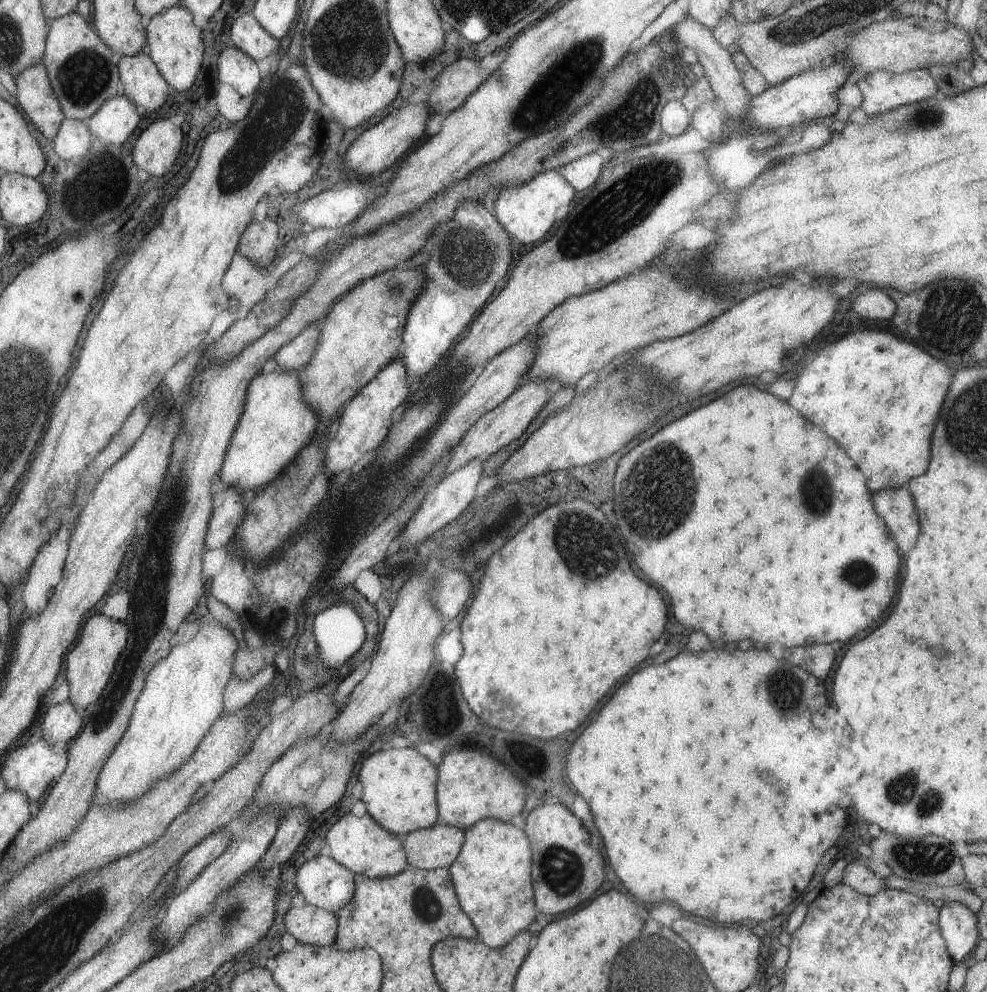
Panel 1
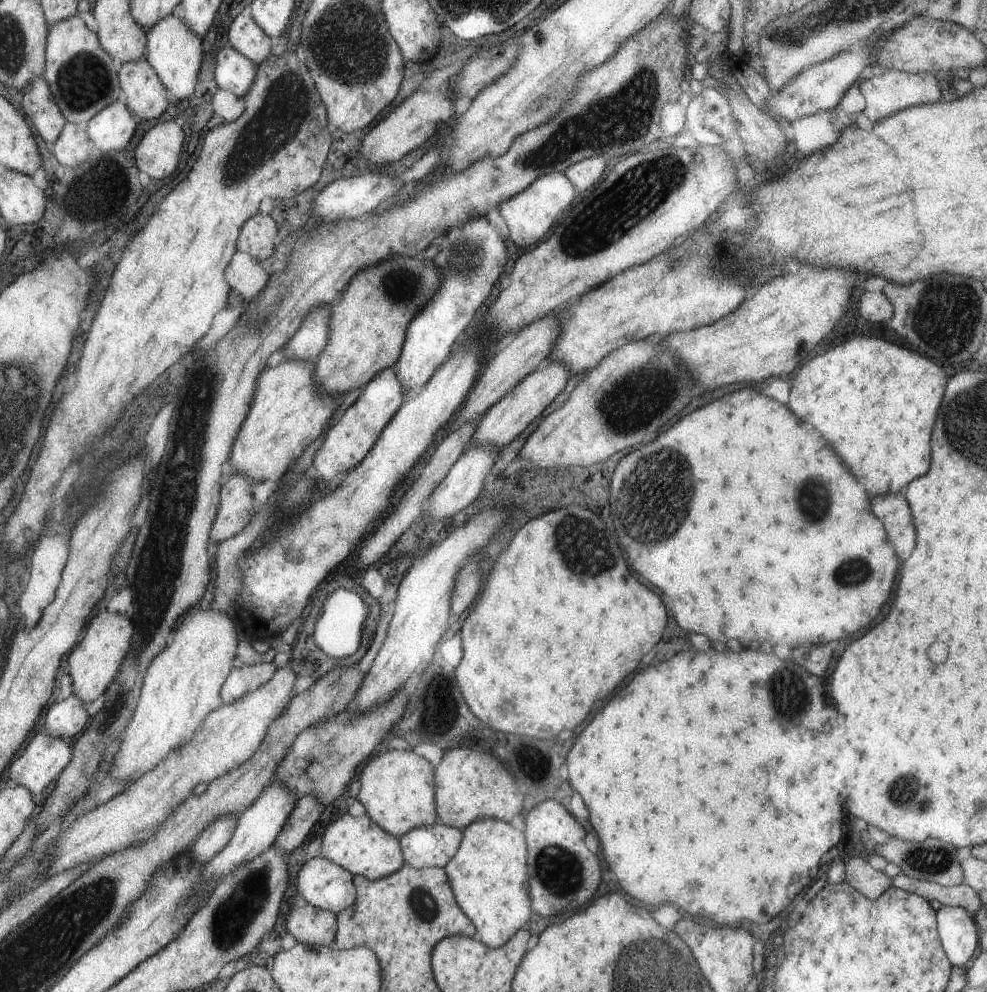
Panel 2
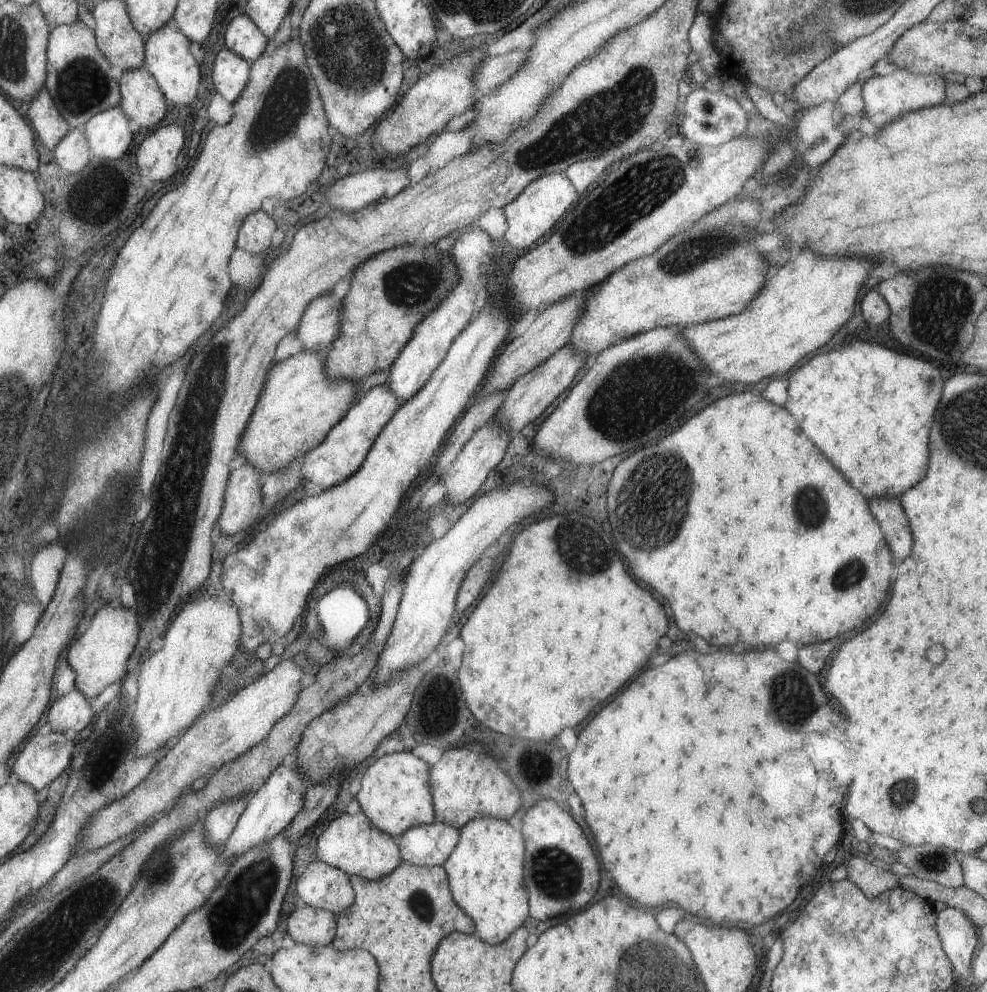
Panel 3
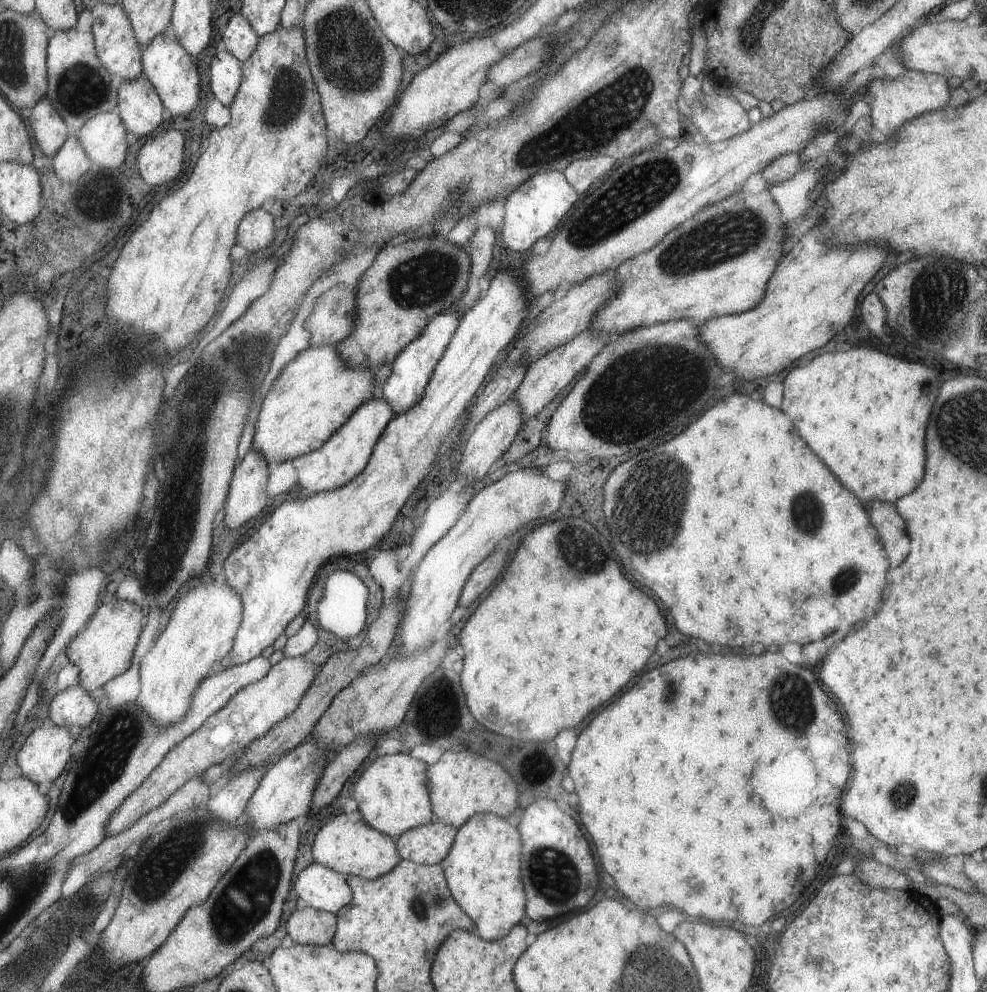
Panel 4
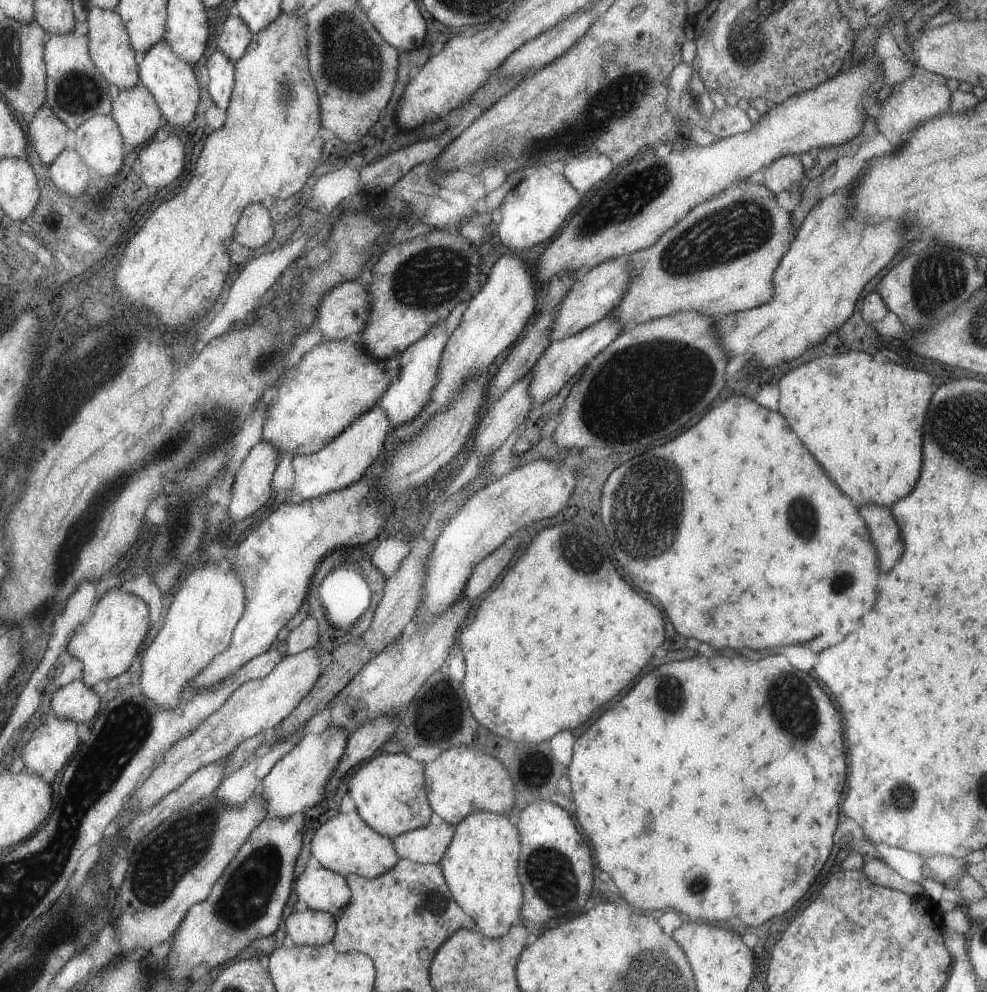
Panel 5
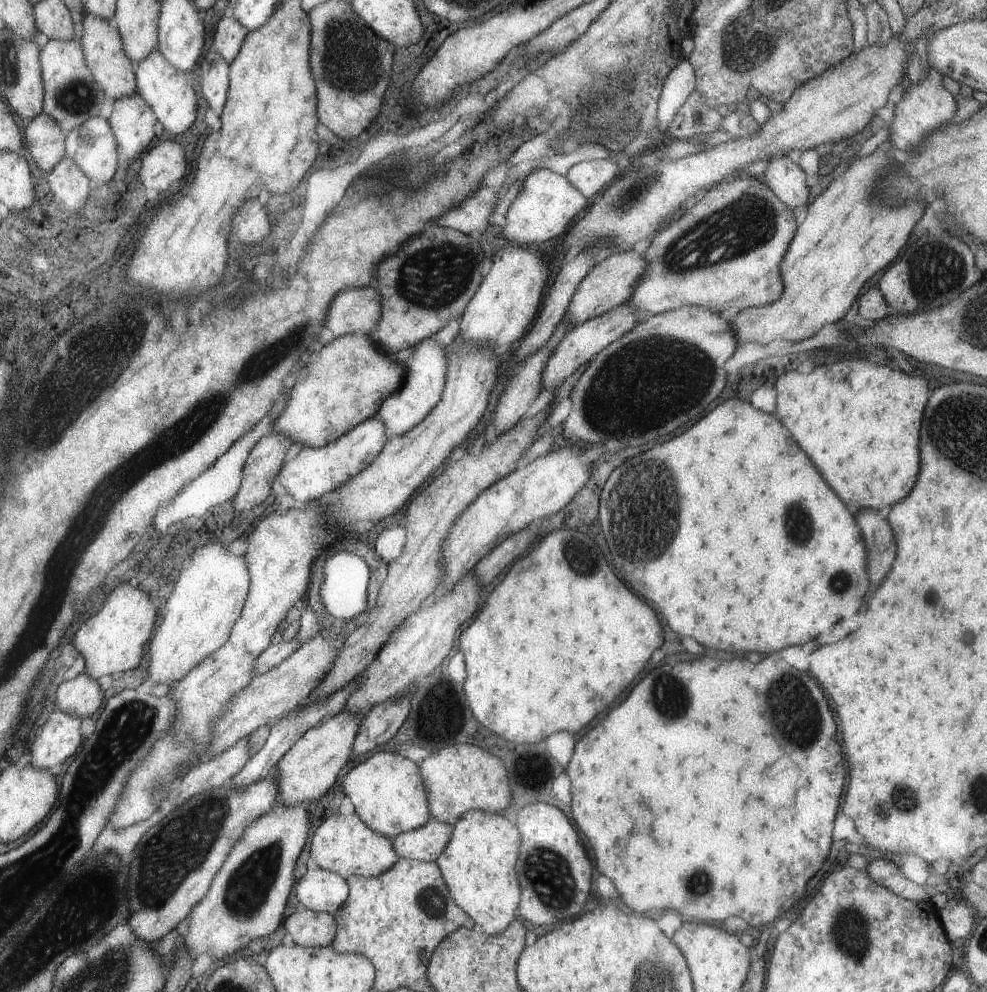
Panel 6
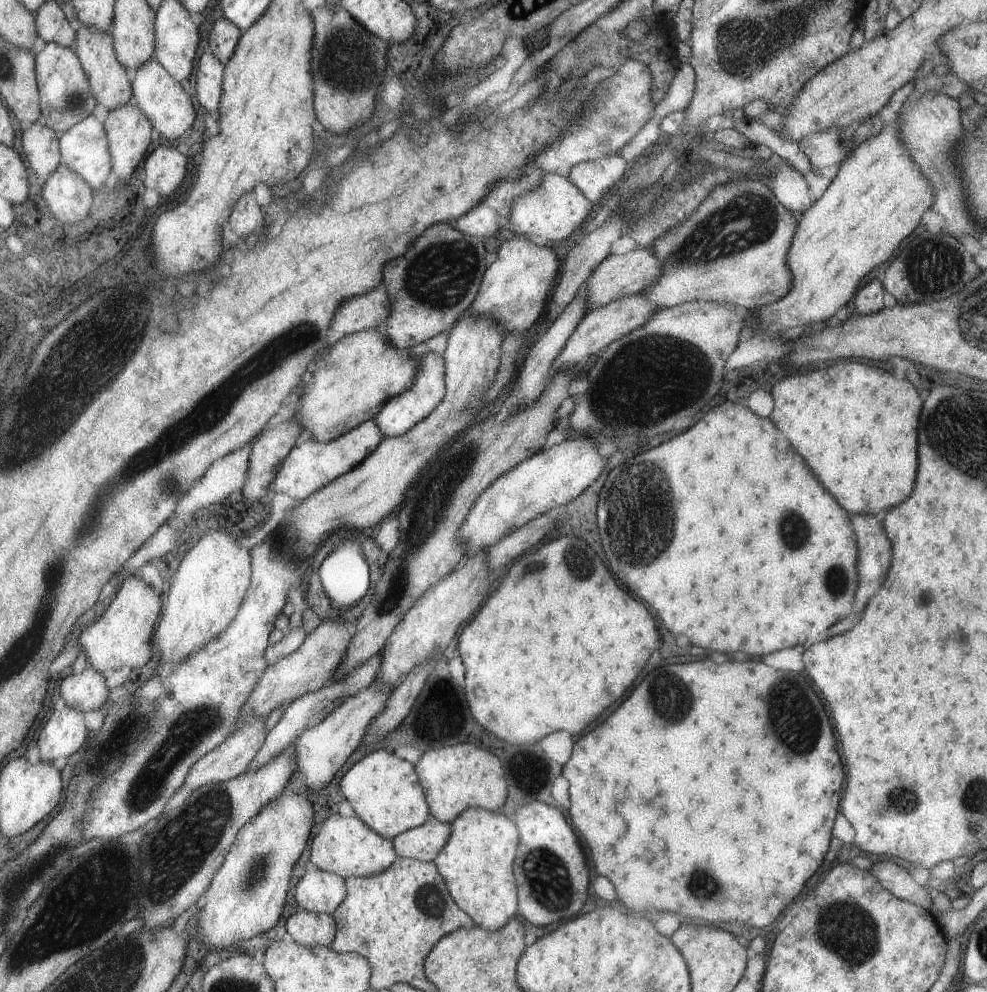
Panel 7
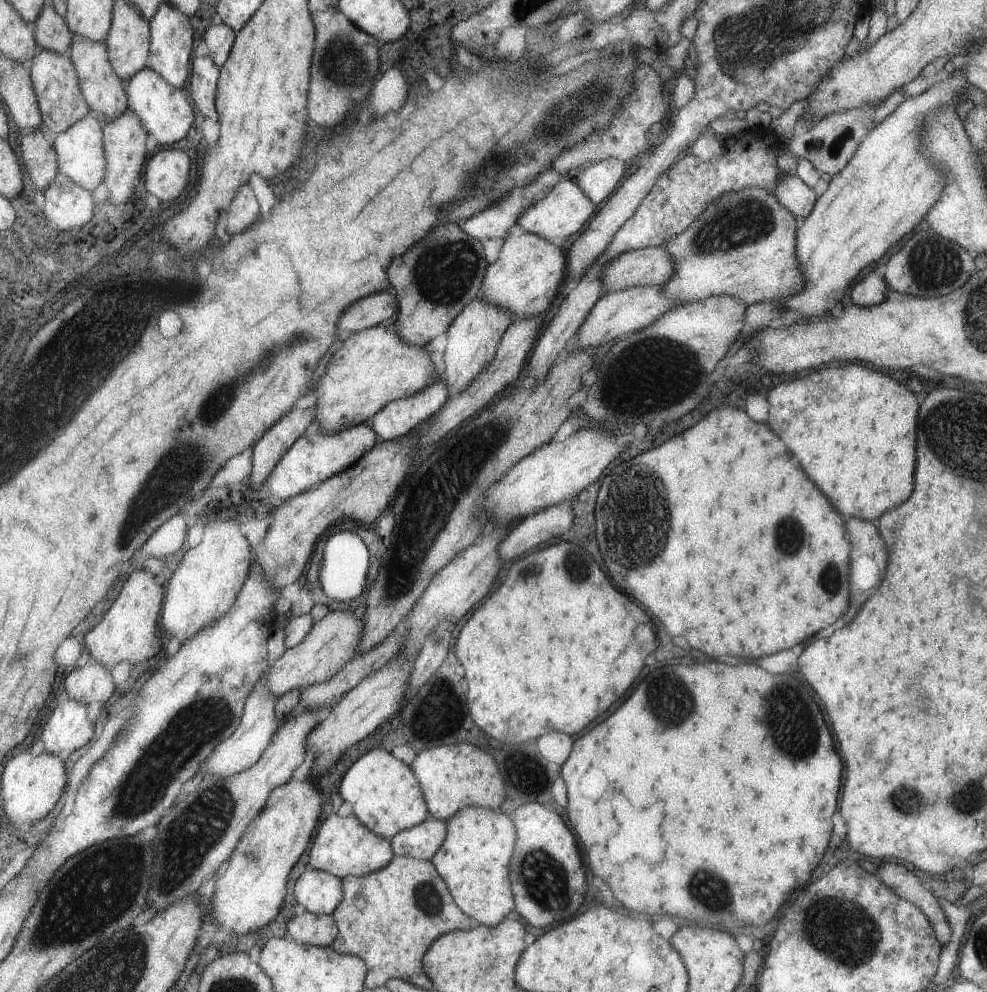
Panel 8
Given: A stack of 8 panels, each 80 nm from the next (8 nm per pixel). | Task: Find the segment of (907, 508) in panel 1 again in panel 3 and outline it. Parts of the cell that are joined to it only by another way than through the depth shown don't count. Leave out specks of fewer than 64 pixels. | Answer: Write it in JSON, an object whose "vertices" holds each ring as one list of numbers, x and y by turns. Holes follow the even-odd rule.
{"vertices":[[871,498,869,510,879,522,883,538,895,560,903,560,911,552,911,530,897,498]]}

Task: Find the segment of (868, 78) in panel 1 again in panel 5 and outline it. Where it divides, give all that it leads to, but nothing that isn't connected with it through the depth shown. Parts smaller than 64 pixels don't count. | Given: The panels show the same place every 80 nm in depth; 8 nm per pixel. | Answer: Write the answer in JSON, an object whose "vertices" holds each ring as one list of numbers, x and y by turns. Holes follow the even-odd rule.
{"vertices":[[913,67,913,74,895,86,897,90,889,90,876,100,880,114,875,117,876,128,895,147,903,144,910,130,920,122,942,115,951,110,949,88,945,85,946,78,927,72,925,69]]}

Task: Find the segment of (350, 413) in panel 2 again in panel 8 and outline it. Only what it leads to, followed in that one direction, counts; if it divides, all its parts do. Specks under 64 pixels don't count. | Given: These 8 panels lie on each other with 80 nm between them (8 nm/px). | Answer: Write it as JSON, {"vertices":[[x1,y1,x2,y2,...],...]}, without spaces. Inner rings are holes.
{"vertices":[[368,422,359,423,332,435,327,435,319,430,311,436,303,434,293,442,273,467,264,483,264,491,268,492,270,496,283,500,304,493,317,483,327,480,331,475,335,476,353,466,378,441,377,433]]}

